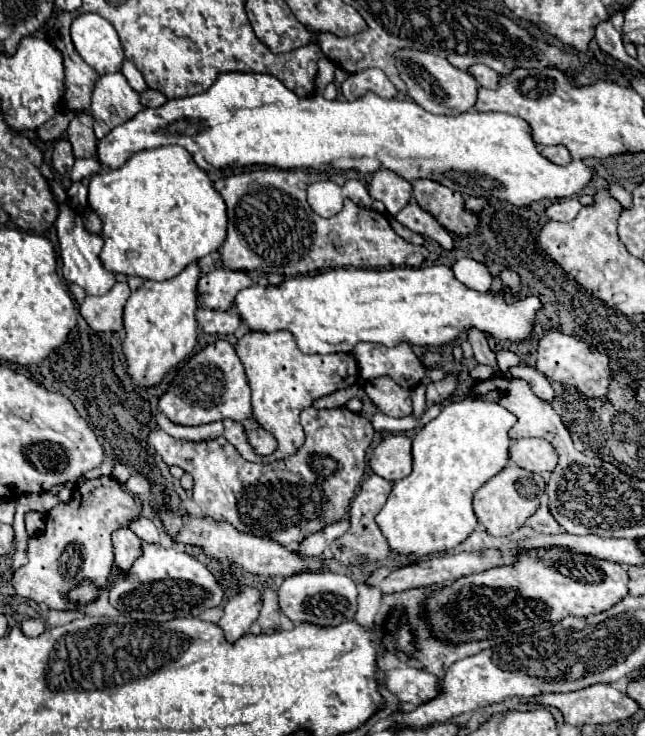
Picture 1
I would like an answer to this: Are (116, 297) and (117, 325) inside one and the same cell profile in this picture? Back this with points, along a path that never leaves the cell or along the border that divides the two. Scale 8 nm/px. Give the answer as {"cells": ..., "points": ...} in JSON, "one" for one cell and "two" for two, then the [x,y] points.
{"cells":"one","points":[[112,312]]}

